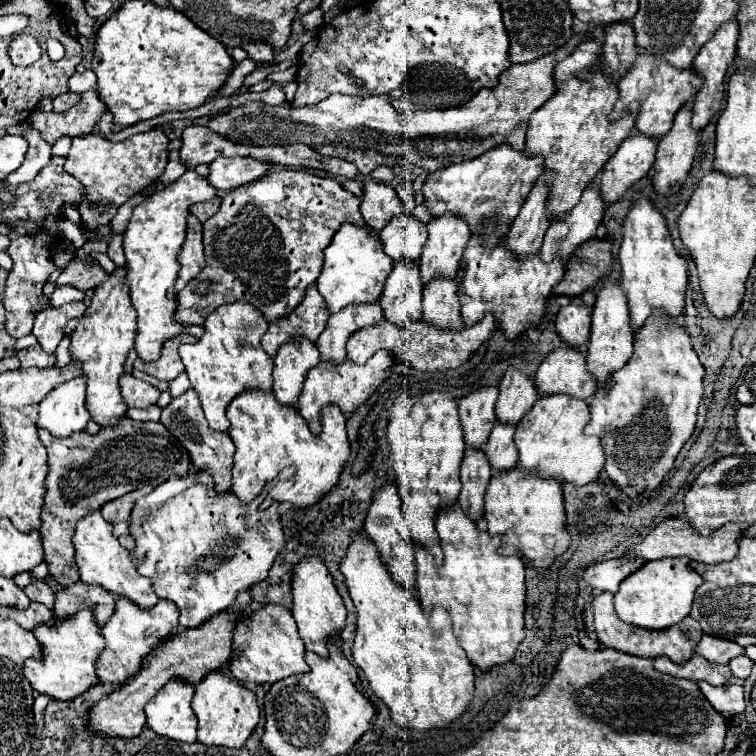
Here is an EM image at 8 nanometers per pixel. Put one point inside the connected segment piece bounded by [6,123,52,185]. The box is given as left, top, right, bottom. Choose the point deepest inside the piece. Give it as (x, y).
(38, 155)

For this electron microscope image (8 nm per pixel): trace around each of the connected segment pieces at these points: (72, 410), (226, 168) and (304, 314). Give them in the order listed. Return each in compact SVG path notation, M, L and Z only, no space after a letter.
M74 377L44 397L38 405L38 429L50 431L52 437L70 437L72 433L84 431L90 421L86 409L86 381L84 377Z
M232 157L216 159L210 163L208 183L218 191L232 191L240 185L260 179L268 171L268 163L254 161L250 157Z
M316 285L306 291L304 301L284 319L272 321L266 335L262 337L264 351L274 357L276 351L294 337L304 337L316 343L318 335L326 329L328 311L324 307L324 299L320 297Z

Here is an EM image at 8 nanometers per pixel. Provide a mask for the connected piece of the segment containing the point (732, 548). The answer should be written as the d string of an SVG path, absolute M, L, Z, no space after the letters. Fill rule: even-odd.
M666 519L662 521L640 545L632 547L626 557L642 557L646 561L650 559L664 559L664 557L690 557L694 561L700 563L708 563L708 565L718 565L718 563L726 563L732 561L738 553L738 539L744 535L744 525L736 525L736 523L728 523L722 529L710 533L710 535L700 535L696 533L696 529L692 529L692 525L688 525L686 519Z

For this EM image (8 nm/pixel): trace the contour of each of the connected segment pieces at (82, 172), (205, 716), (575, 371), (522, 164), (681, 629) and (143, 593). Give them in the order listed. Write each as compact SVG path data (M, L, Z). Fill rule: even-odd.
M158 127L140 135L132 135L122 143L110 143L100 135L74 137L64 169L86 187L84 201L78 205L82 233L98 233L100 225L108 225L120 205L124 205L132 195L140 193L144 187L152 185L164 173L166 163L168 137Z
M220 671L210 673L204 681L200 681L194 687L192 711L198 717L198 741L208 747L244 747L246 739L252 735L260 719L256 695Z
M568 345L552 351L534 375L538 395L564 393L588 401L594 395L596 383L586 371L586 355Z
M498 145L496 149L460 165L448 165L436 173L430 173L422 193L430 217L440 217L446 213L454 213L462 217L470 231L476 233L488 217L500 217L500 225L492 225L484 237L488 237L488 245L496 245L496 237L504 237L524 205L534 181L542 175L542 157L526 157L524 153L512 149L510 145Z
M602 593L594 599L594 623L596 623L598 639L604 647L612 647L612 649L636 655L636 657L650 657L650 659L666 655L676 663L690 661L690 657L696 653L696 645L698 645L700 637L704 635L704 631L700 629L700 625L696 625L696 621L692 617L686 617L684 621L672 625L670 629L658 629L658 631L640 629L638 625L628 625L616 617L612 593Z
M100 511L86 515L76 523L72 543L76 547L76 565L80 571L80 579L84 583L100 585L118 597L128 597L140 609L152 609L158 603L152 581L136 573L136 563L130 557L130 551L118 543L118 539L112 535L112 525L100 515Z

